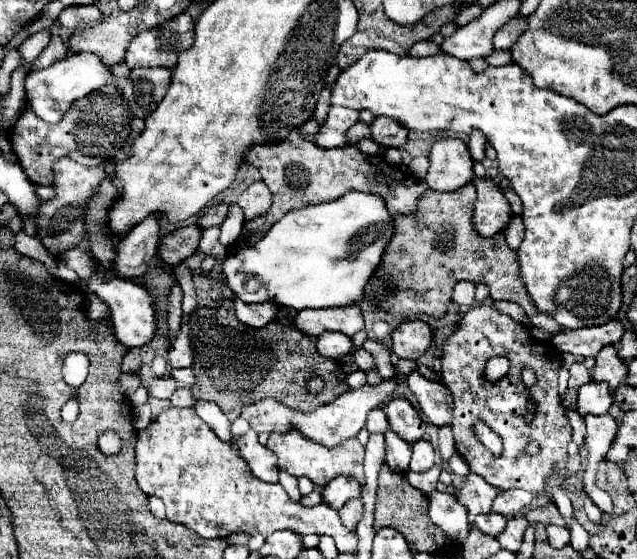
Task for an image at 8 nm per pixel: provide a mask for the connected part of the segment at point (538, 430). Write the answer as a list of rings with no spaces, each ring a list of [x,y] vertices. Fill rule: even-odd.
[[[475,305],[469,313],[463,315],[459,327],[445,339],[441,345],[441,381],[451,391],[455,409],[453,409],[453,437],[457,451],[469,463],[471,471],[481,475],[489,485],[497,489],[525,489],[539,495],[545,493],[545,481],[551,475],[555,465],[567,463],[567,445],[571,443],[571,425],[561,405],[557,393],[557,371],[561,367],[561,357],[551,353],[547,347],[551,343],[541,343],[533,339],[527,329],[513,321],[509,315],[499,313],[493,305]],[[501,355],[507,357],[511,367],[505,377],[495,383],[489,383],[483,377],[487,359]],[[529,365],[535,371],[537,383],[531,389],[525,389],[521,381],[521,369]],[[527,397],[537,401],[537,413],[533,423],[525,423]],[[483,419],[503,441],[503,453],[493,455],[473,433],[473,423]],[[535,439],[541,445],[537,455],[527,455],[527,441]]]

